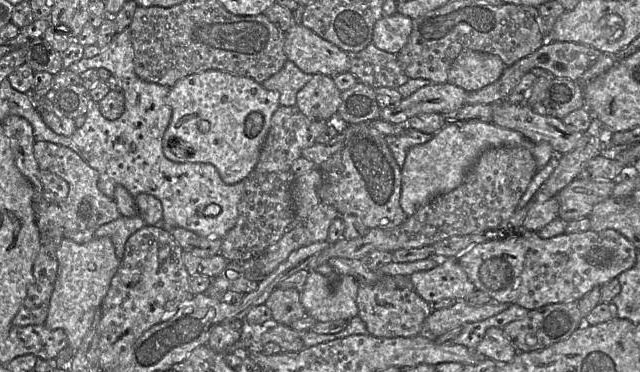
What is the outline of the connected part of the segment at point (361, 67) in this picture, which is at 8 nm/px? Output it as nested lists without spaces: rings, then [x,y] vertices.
[[[372,43],[359,52],[347,54],[350,62],[349,72],[356,76],[358,82],[374,89],[379,87],[397,89],[409,79],[396,55],[382,51]]]

